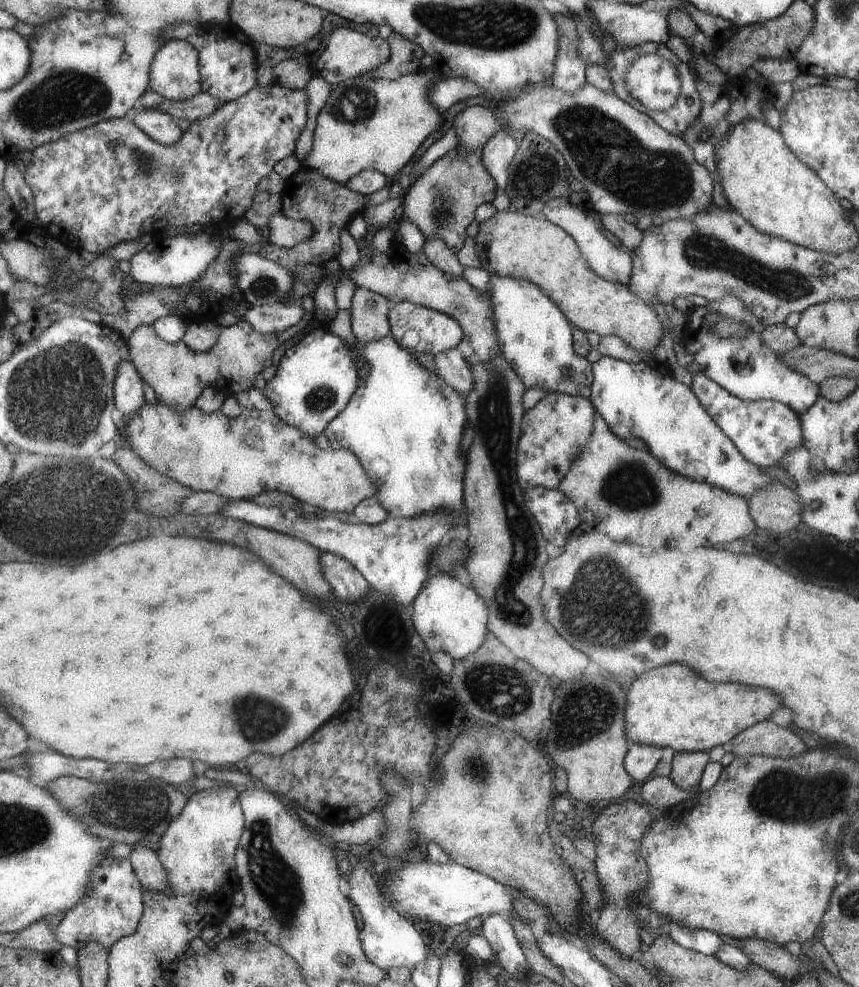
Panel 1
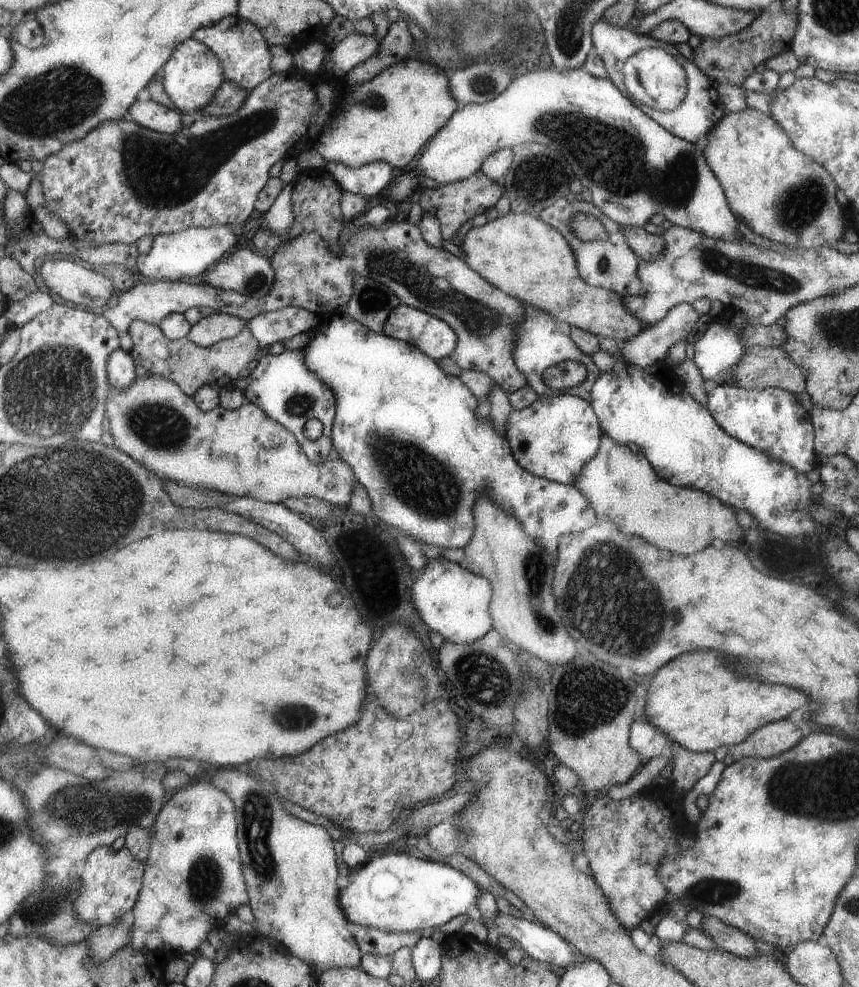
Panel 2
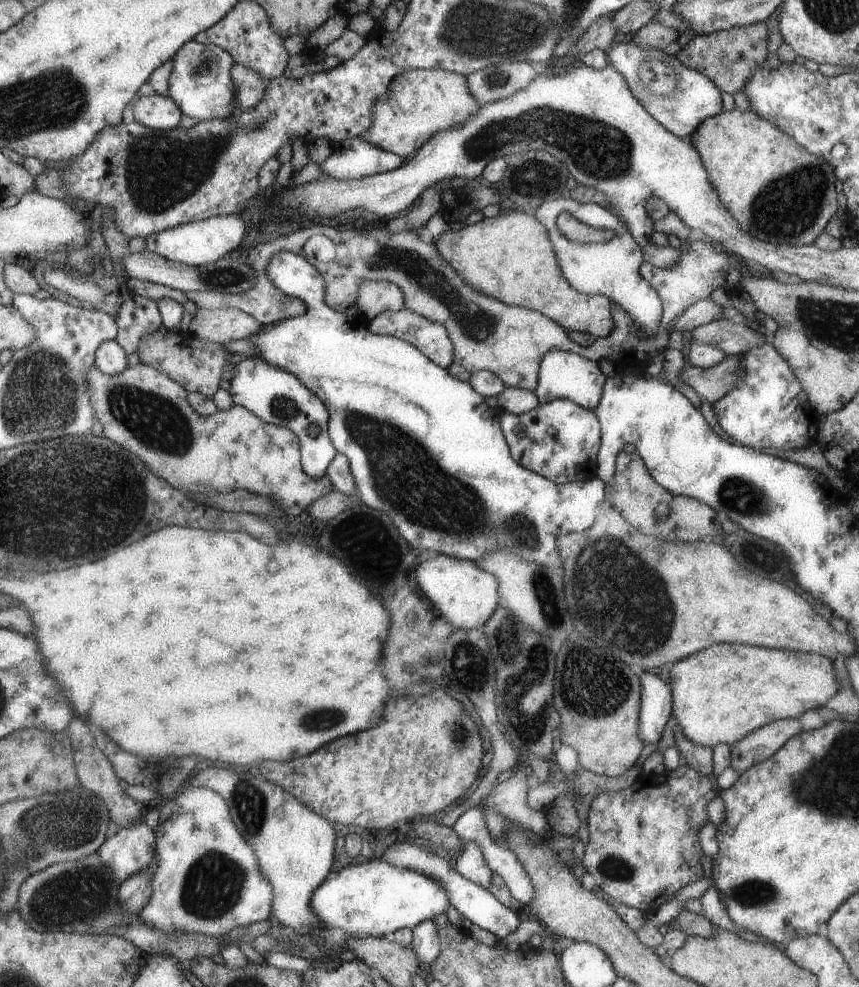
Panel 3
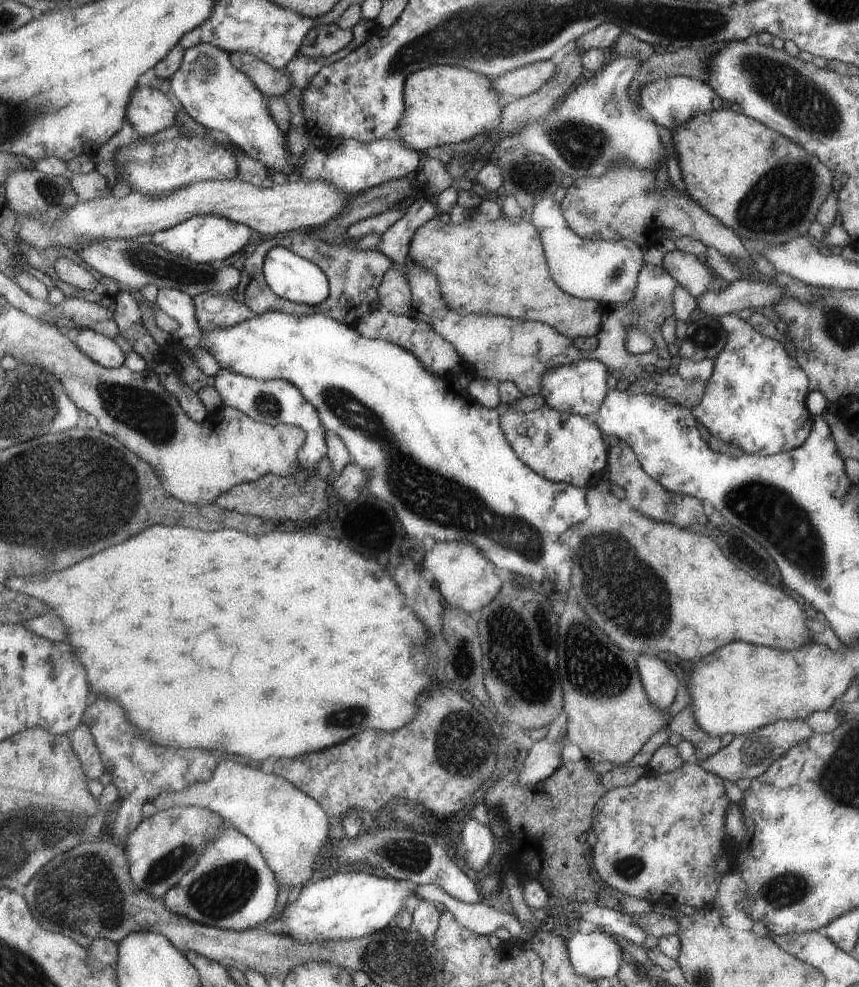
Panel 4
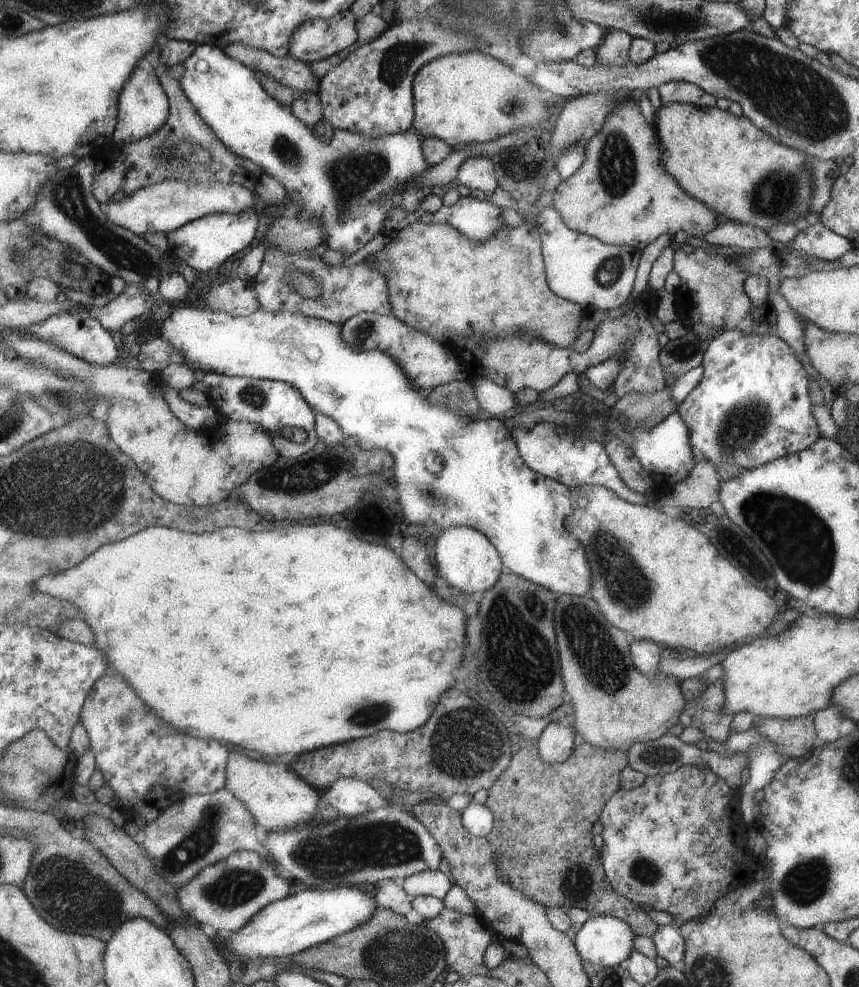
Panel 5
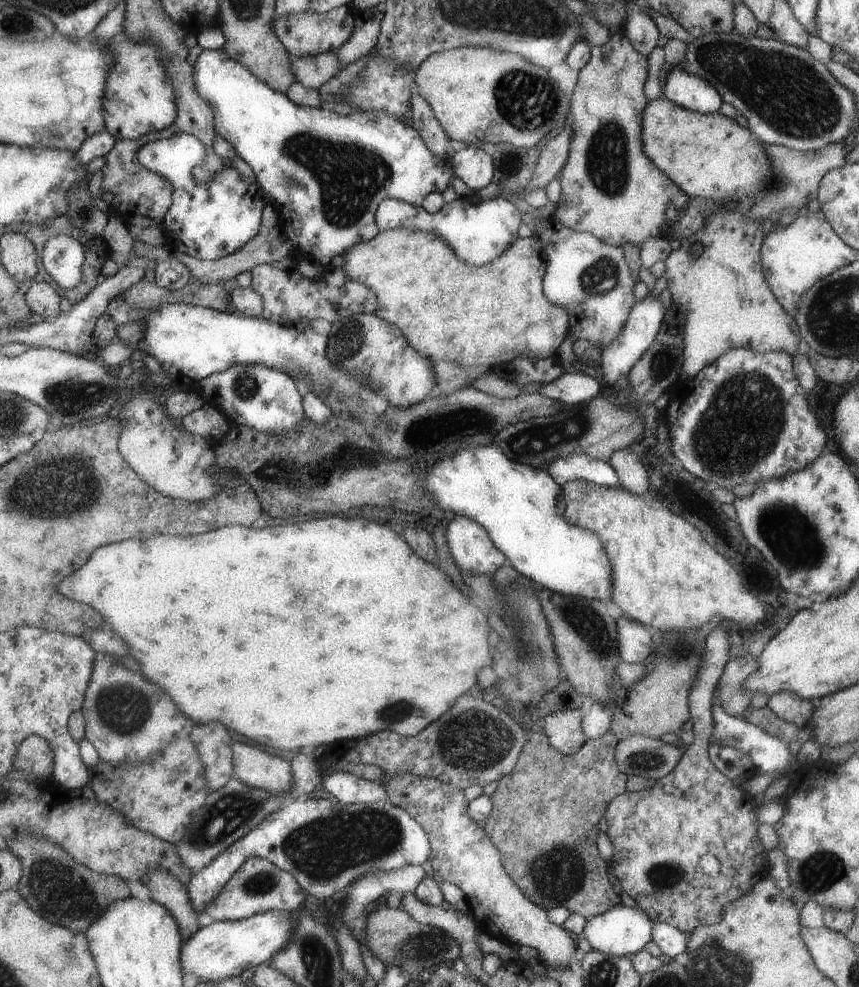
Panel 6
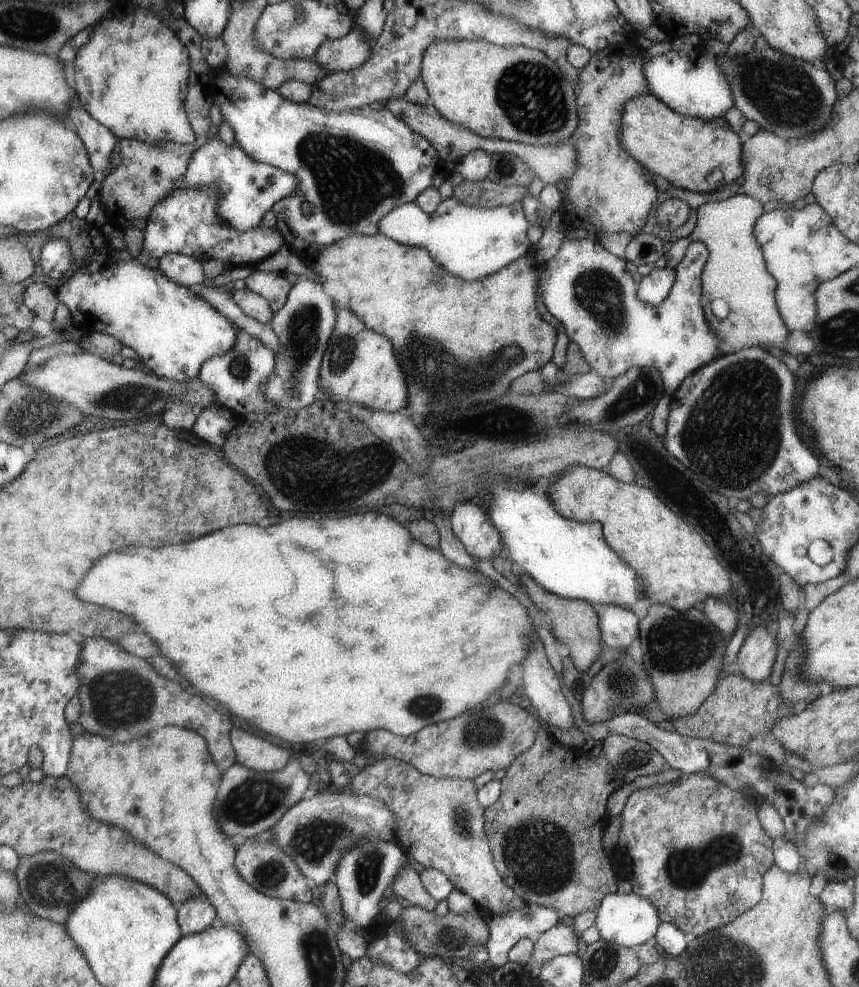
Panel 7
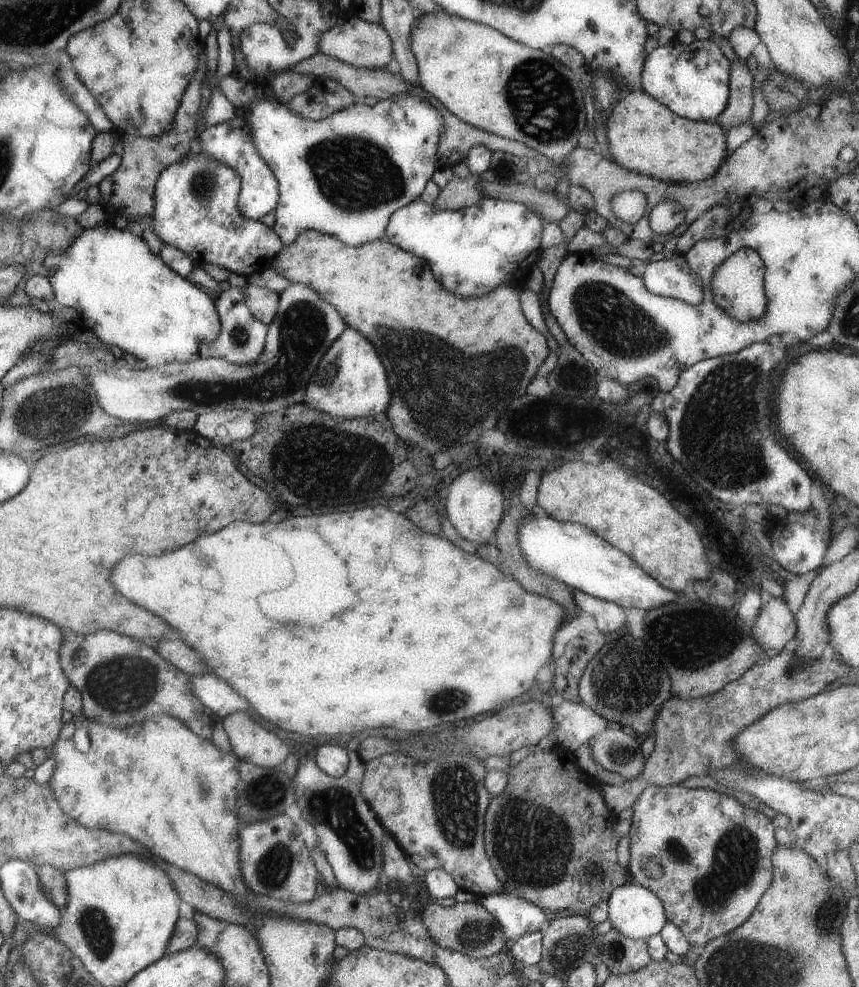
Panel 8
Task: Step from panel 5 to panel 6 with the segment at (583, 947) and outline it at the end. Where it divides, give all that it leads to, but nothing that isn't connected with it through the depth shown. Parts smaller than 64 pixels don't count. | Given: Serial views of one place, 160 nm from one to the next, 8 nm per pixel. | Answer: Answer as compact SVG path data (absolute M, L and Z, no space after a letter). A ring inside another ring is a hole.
M622 904L611 905L601 914L586 919L581 936L587 939L591 949L598 950L603 954L631 957L652 940L653 926L654 923L641 909Z

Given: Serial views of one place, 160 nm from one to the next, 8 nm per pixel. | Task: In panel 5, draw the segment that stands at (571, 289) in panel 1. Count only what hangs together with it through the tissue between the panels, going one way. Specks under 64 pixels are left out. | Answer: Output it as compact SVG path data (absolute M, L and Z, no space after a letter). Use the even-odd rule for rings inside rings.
M524 220L517 228L505 227L483 243L471 241L449 225L411 223L400 228L383 248L368 258L384 276L380 278L386 282L391 306L389 315L429 335L435 342L449 346L449 333L467 338L471 320L473 332L484 343L505 335L526 333L550 345L565 348L576 340L580 332L577 326L585 314L577 303L558 297L548 287L540 237L540 231L530 220Z

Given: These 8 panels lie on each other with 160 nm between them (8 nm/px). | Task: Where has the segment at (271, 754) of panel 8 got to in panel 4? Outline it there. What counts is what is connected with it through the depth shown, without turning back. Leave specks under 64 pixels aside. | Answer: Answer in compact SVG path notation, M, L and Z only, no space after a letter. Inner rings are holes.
M221 760L212 778L206 783L197 783L197 786L188 786L178 792L166 792L159 798L151 800L157 811L164 811L173 807L198 806L211 809L221 814L221 818L229 826L240 831L260 849L268 866L273 870L278 884L283 884L296 893L301 884L311 878L311 864L313 858L327 836L327 816L321 810L316 799L306 795L292 783L273 773L265 774L258 768L243 765L233 760Z

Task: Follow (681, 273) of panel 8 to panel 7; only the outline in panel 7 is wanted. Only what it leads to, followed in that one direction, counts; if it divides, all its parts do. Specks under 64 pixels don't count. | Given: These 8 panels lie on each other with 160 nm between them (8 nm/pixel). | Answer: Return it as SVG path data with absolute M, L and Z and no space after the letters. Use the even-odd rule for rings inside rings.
M652 266L646 276L639 278L640 288L638 299L650 305L659 305L668 296L673 284L676 282L677 274L669 267L658 268Z

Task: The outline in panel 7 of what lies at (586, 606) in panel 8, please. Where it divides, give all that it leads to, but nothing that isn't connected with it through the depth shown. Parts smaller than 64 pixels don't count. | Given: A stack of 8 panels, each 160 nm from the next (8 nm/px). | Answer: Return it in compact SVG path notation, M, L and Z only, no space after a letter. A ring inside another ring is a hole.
M595 603L601 642L607 647L625 652L634 638L638 638L638 619L629 609L617 605Z

